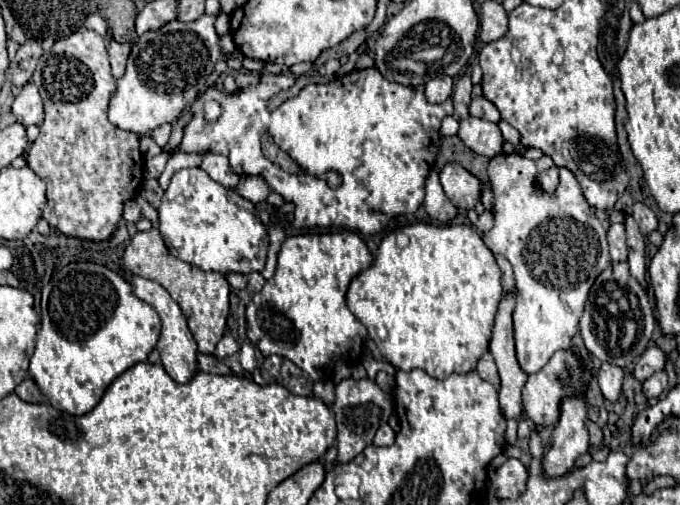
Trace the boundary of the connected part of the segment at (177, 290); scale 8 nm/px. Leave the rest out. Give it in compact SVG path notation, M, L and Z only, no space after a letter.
M151 227L149 231L137 231L125 249L123 261L125 261L125 267L133 275L157 281L171 293L171 297L179 303L183 315L189 321L189 329L199 345L199 351L213 353L217 341L223 337L226 331L229 315L229 289L231 287L229 287L225 275L215 273L215 271L201 271L201 269L173 257L167 251L157 227Z

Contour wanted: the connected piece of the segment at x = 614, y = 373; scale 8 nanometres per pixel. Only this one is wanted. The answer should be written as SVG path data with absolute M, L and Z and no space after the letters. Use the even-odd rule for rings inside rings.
M603 363L597 375L597 381L599 381L603 397L609 401L617 401L621 393L621 383L623 383L623 369L611 363Z

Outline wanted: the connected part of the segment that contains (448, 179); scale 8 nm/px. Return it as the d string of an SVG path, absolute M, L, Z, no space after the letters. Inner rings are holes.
M447 163L441 173L441 185L445 189L445 195L451 199L451 203L457 209L473 209L477 201L481 199L481 181L473 177L469 171L459 167L457 163Z

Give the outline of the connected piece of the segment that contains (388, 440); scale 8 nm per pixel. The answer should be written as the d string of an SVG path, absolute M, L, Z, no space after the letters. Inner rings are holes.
M389 425L379 427L379 431L375 433L375 445L393 445L395 441L395 433Z

